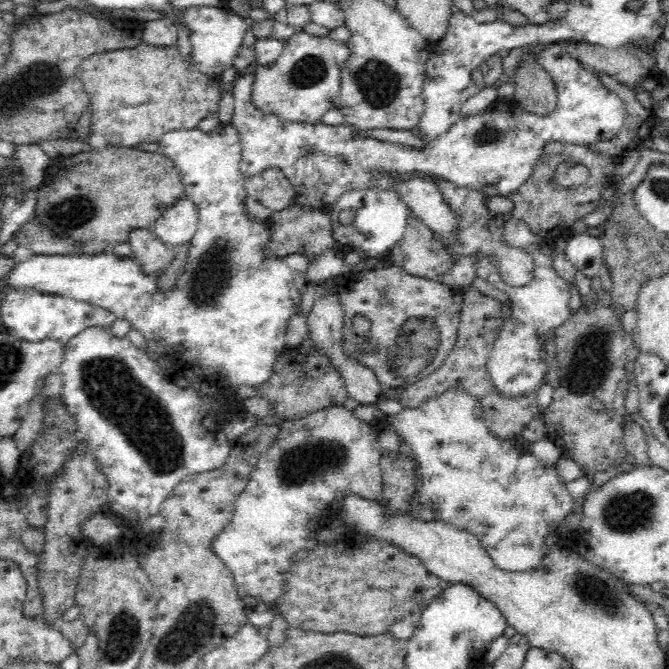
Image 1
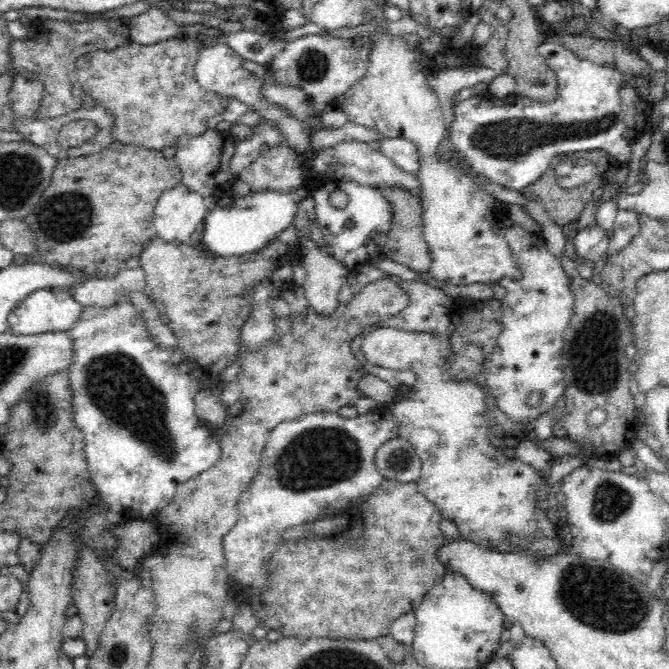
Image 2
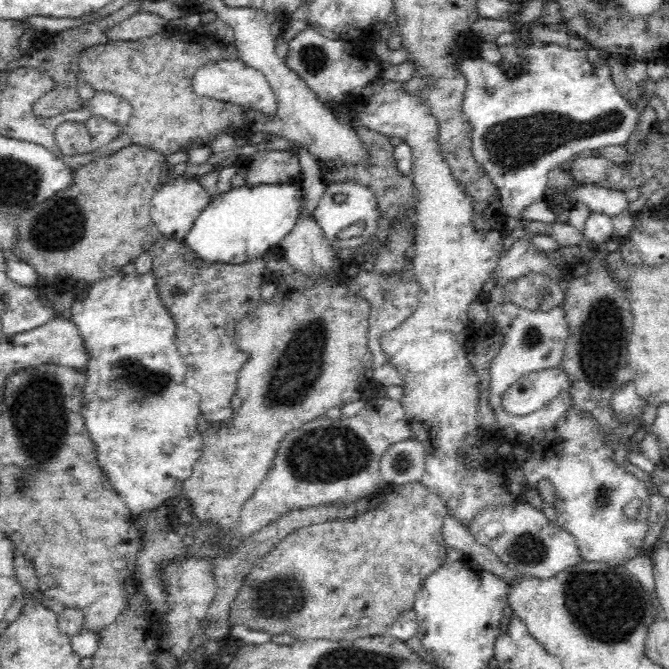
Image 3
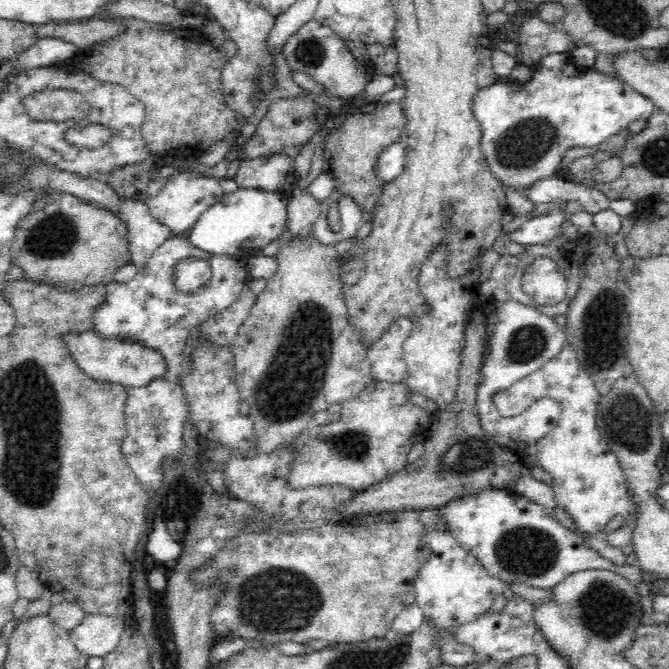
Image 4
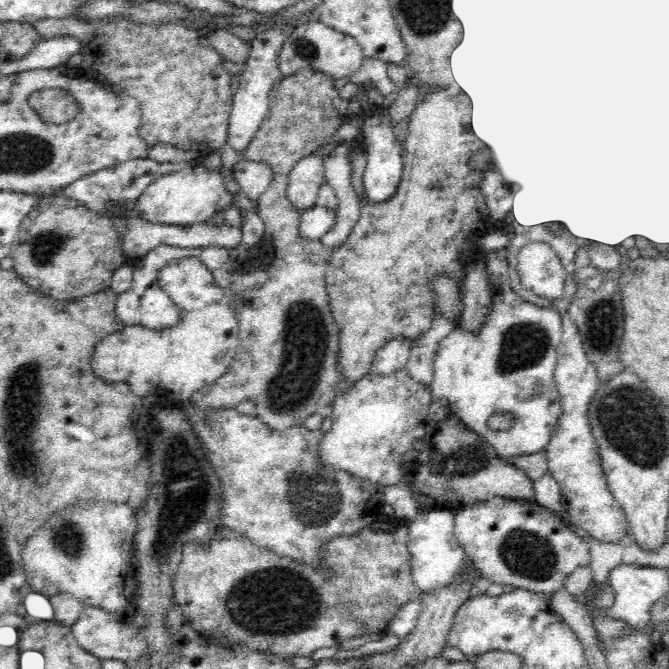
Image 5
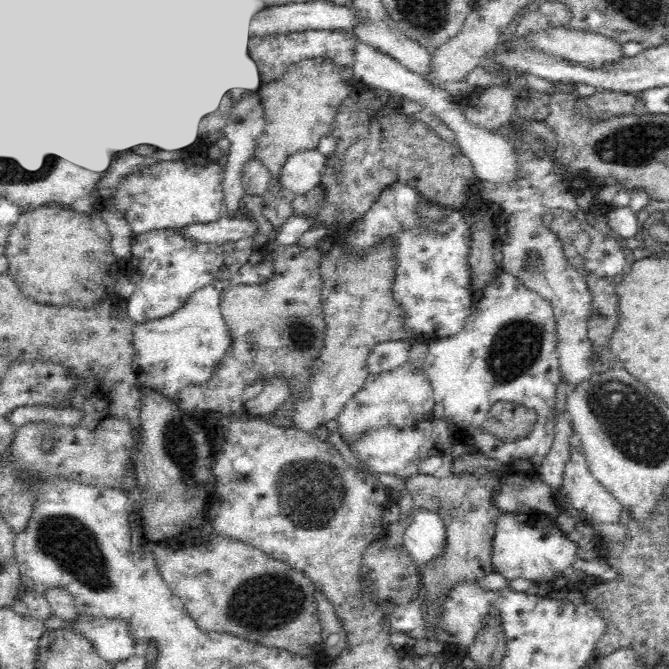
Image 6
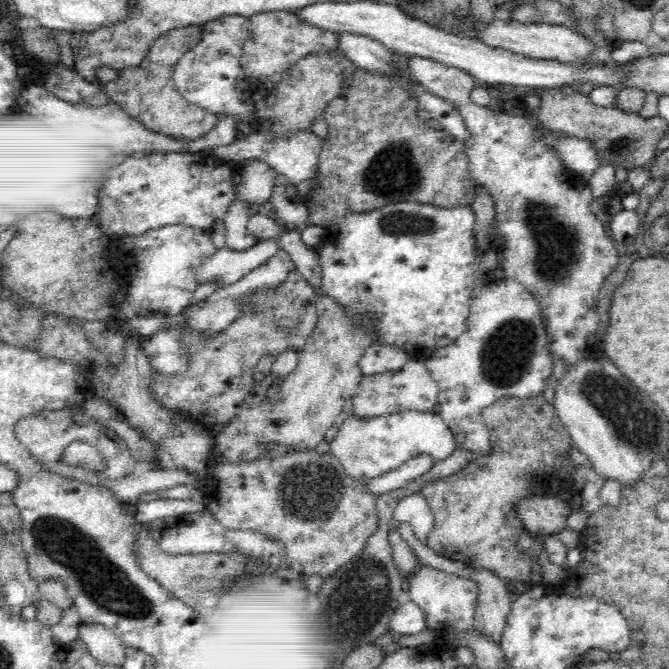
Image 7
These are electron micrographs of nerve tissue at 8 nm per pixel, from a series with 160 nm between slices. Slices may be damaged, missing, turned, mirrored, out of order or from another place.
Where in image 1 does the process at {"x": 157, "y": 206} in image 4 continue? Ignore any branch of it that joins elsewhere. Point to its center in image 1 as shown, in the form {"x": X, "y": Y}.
{"x": 178, "y": 225}

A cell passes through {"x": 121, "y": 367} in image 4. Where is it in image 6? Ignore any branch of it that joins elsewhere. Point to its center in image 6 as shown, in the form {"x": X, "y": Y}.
{"x": 180, "y": 351}

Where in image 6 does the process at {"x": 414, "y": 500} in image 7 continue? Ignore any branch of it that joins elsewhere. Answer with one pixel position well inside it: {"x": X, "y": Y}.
{"x": 425, "y": 541}

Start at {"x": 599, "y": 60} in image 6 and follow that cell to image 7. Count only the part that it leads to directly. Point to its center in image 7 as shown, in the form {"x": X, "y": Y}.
{"x": 542, "y": 41}

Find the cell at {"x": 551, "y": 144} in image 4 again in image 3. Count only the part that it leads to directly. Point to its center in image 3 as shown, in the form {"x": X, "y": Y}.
{"x": 523, "y": 126}

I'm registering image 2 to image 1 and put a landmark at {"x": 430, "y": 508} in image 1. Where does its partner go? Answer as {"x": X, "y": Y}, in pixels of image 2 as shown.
{"x": 430, "y": 508}

